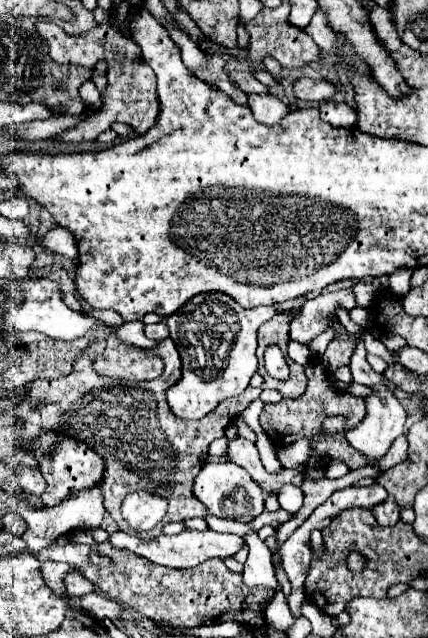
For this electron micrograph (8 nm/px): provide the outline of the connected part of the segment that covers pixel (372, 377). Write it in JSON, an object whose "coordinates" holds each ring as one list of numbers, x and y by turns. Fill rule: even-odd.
{"coordinates":[[357,338,357,350,355,350,353,358,351,358,349,368,351,368,351,372,353,372,353,380,359,382,359,384,369,386,369,388,373,390,373,394,371,394,371,396,365,396,365,406,367,406,365,418,359,422,357,428,347,430,347,432,345,432,345,438,347,438,347,442,349,442,355,450,361,450,365,456,369,456,369,458,375,462,375,460,379,460,379,458,389,450,389,446,393,444,393,440,405,432,405,410,403,410,401,402,397,400,397,396,393,394,393,390,387,388,385,376,371,370,371,366,369,366,367,360,365,360,365,354,367,354,367,352,365,352,365,346,363,346,361,338]]}

